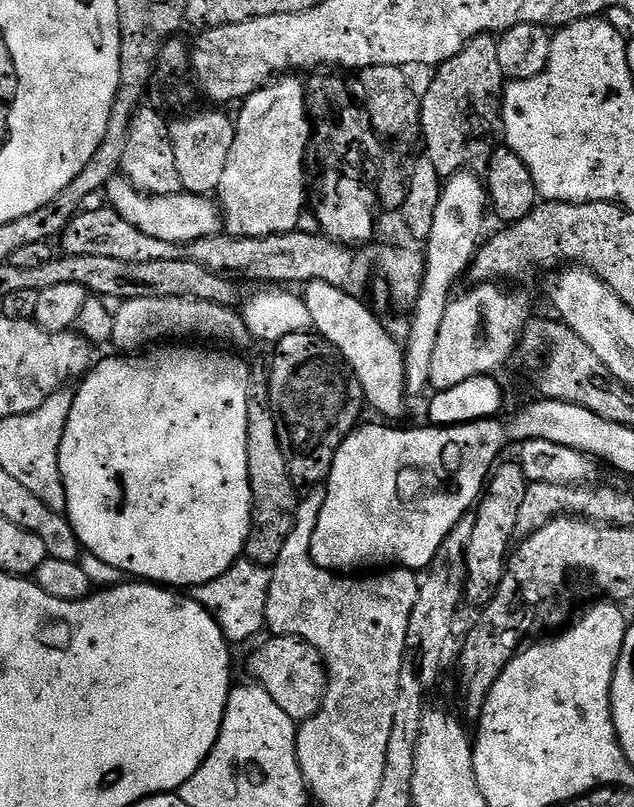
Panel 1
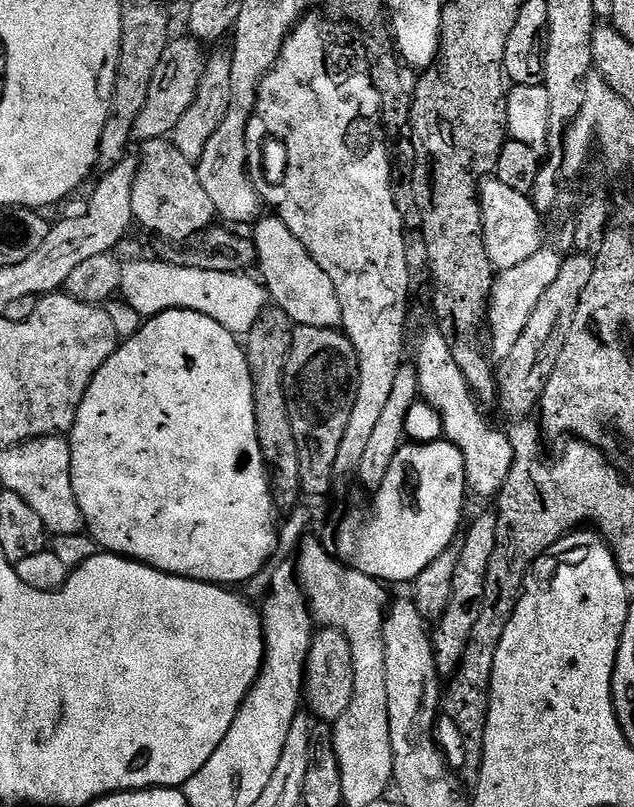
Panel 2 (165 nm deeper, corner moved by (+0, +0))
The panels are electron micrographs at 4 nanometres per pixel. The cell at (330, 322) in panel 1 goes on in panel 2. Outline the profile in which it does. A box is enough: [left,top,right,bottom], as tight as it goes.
[255,215,340,329]

